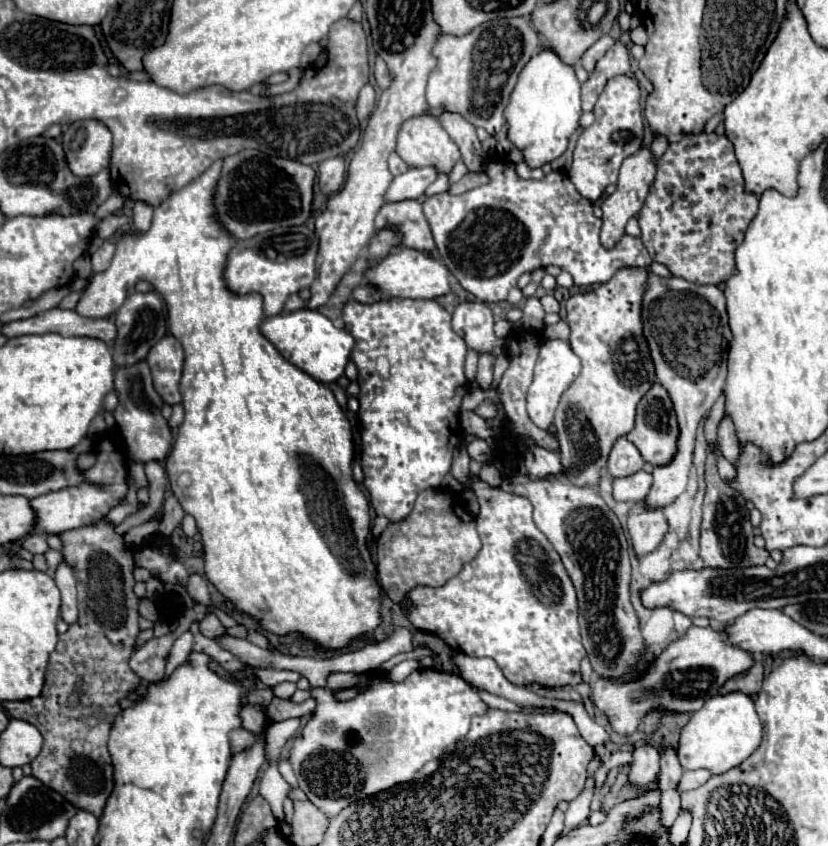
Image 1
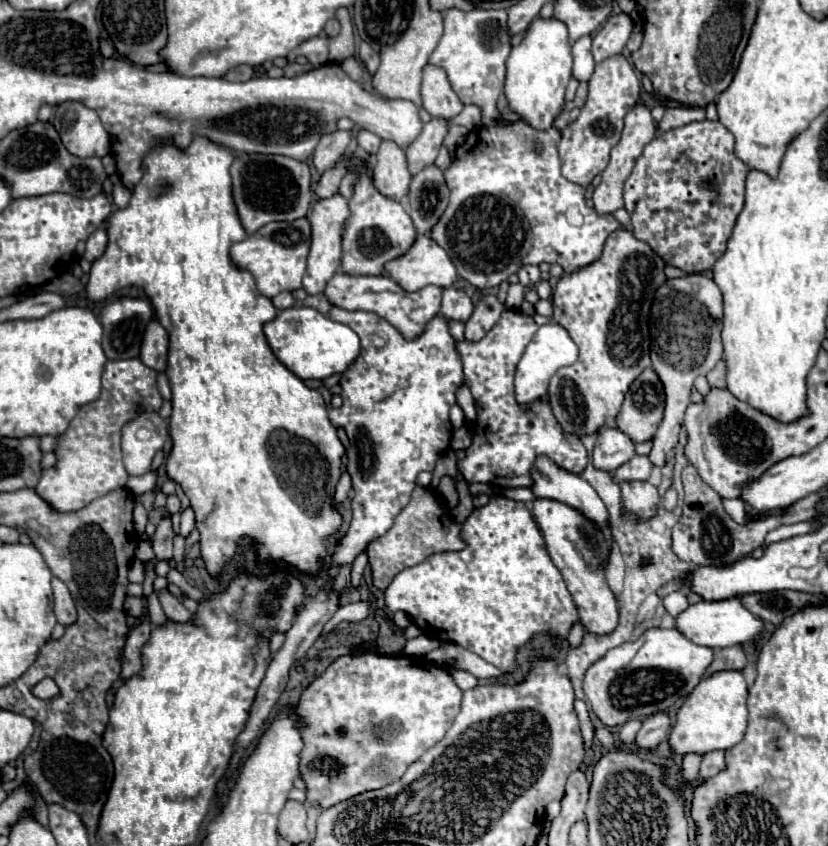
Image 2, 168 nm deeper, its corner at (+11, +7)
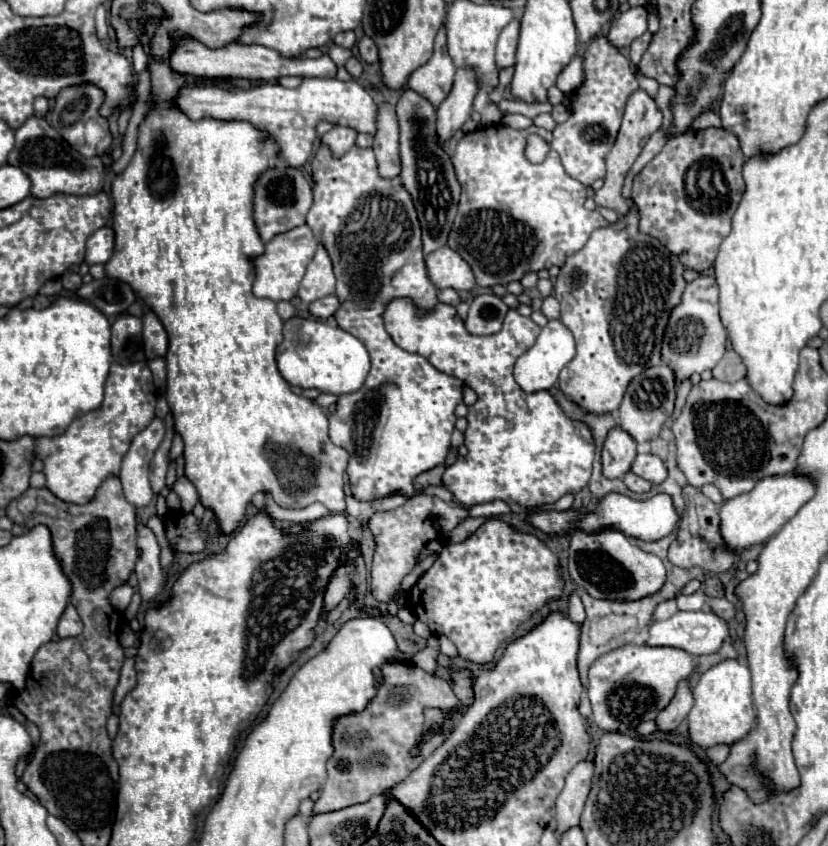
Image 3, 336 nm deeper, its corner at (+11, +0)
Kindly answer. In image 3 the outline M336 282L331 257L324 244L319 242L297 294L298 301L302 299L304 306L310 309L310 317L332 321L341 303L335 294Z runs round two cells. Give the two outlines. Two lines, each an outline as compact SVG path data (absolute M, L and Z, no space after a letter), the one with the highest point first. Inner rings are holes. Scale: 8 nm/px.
M319 242L314 258L311 258L306 274L300 282L297 299L302 299L304 306L307 306L321 297L335 294L336 282L331 257L324 244Z
M336 294L321 297L320 299L317 299L317 301L307 305L307 309L310 309L308 315L313 317L313 319L330 322L332 321L334 314L336 314L336 311L338 311L340 303L341 301L338 300Z

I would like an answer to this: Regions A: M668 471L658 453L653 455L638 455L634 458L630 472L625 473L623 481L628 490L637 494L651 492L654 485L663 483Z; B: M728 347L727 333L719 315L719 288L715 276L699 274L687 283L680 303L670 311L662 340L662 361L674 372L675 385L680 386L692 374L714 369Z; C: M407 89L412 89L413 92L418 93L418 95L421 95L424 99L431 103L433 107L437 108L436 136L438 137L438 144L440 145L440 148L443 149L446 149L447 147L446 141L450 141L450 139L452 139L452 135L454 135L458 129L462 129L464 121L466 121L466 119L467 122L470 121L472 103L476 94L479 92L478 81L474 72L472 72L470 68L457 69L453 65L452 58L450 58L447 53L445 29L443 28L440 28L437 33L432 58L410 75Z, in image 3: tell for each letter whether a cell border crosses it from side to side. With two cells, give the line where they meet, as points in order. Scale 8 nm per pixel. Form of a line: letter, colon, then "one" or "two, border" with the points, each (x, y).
A: two, border (630, 472), (648, 480), (653, 485)
B: one
C: two, border (457, 69), (451, 89), (437, 107)

